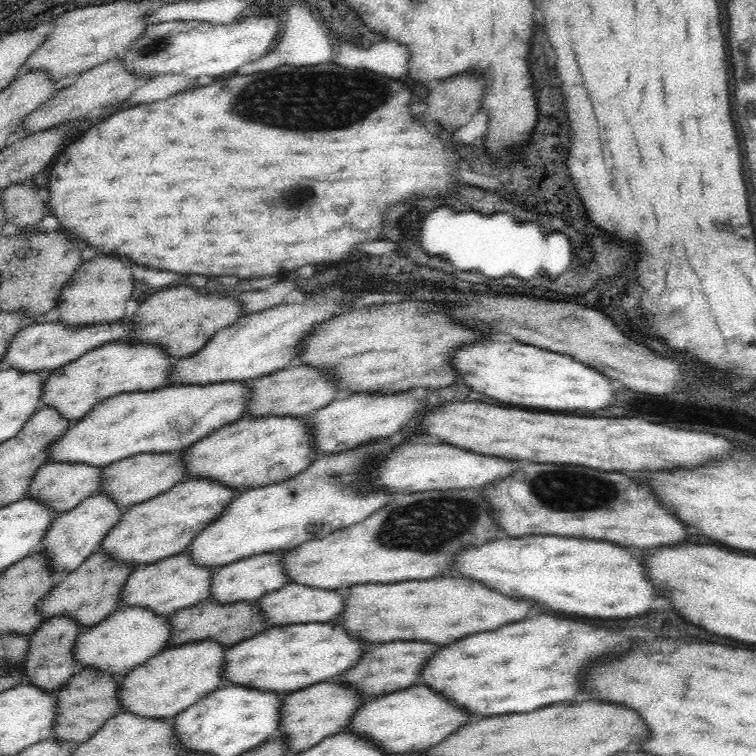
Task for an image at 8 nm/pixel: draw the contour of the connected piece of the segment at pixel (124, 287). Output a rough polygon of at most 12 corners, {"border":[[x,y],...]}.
{"border":[[96,256],[58,300],[72,326],[124,319],[130,264]]}

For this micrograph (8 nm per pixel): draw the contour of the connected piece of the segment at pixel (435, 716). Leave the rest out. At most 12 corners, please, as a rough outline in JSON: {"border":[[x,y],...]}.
{"border":[[418,684],[364,702],[346,730],[420,753],[472,720]]}

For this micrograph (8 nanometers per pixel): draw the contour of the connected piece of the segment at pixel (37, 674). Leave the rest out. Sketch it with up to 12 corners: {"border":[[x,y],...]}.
{"border":[[54,615],[30,635],[27,682],[53,692],[82,669],[78,619]]}

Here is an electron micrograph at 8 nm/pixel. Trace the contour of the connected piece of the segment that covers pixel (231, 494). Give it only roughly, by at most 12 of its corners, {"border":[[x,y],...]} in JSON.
{"border":[[188,477],[126,509],[100,549],[152,564],[188,549],[242,488]]}

